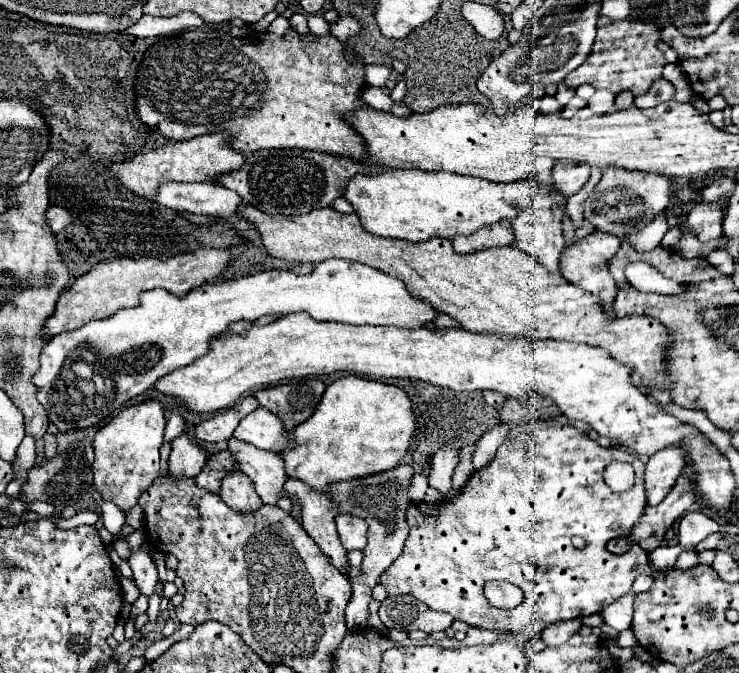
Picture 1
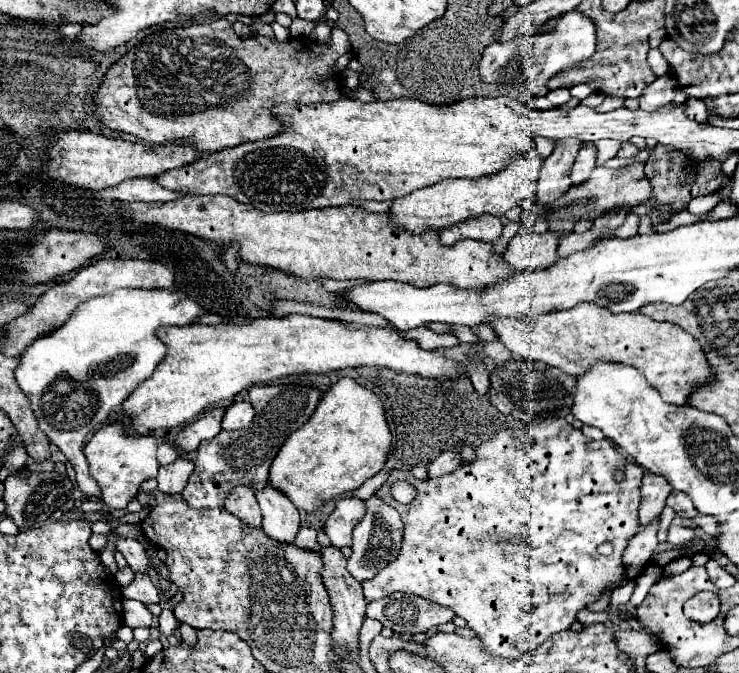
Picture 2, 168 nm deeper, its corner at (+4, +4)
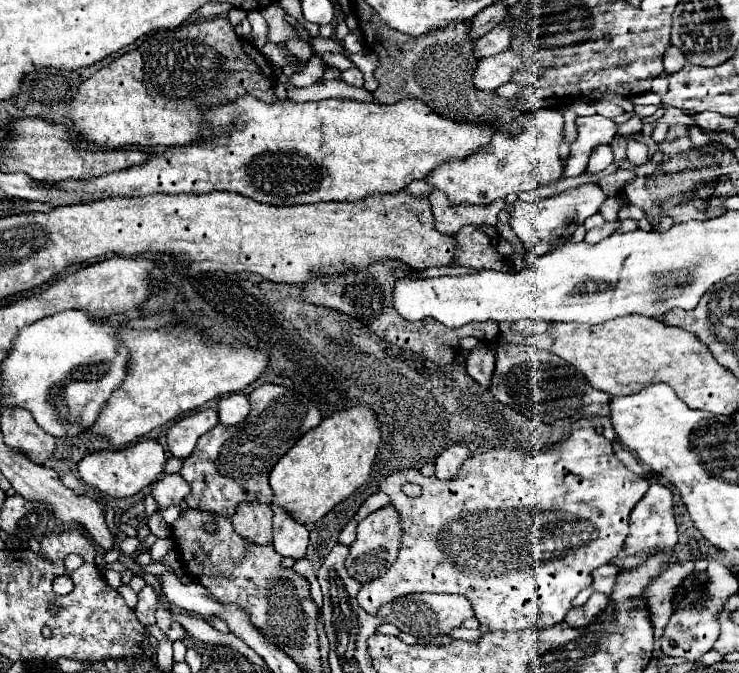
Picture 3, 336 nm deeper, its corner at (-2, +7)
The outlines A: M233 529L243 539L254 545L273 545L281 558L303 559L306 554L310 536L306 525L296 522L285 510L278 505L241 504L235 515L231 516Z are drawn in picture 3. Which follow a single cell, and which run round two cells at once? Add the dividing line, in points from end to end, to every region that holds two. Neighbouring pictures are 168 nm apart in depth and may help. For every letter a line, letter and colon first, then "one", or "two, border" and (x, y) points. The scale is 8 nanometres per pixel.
A: two, border (272, 506), (272, 525), (272, 543)

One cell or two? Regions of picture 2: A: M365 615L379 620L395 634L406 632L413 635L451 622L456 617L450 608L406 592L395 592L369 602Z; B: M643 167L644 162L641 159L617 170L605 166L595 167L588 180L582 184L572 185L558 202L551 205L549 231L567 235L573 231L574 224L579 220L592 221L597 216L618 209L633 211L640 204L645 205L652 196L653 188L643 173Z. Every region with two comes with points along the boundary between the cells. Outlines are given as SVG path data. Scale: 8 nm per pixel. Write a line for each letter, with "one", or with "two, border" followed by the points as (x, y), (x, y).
A: one
B: one

